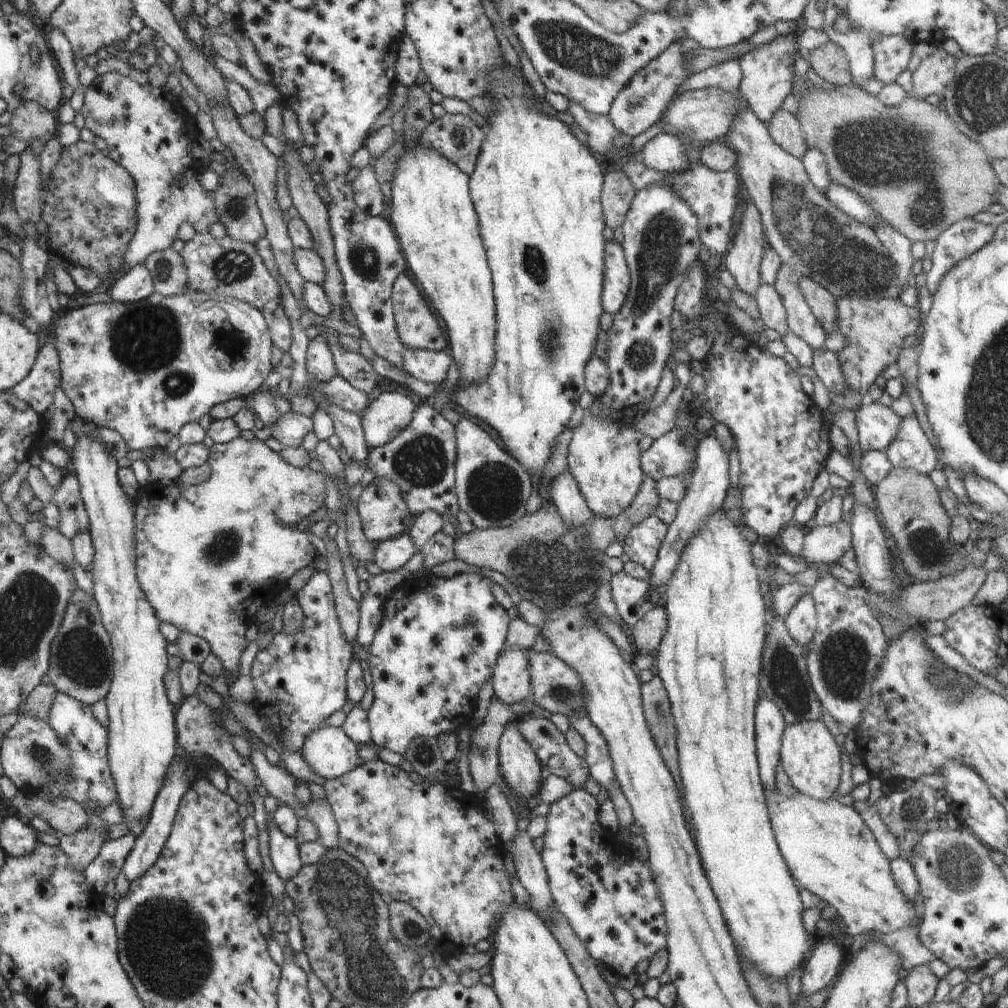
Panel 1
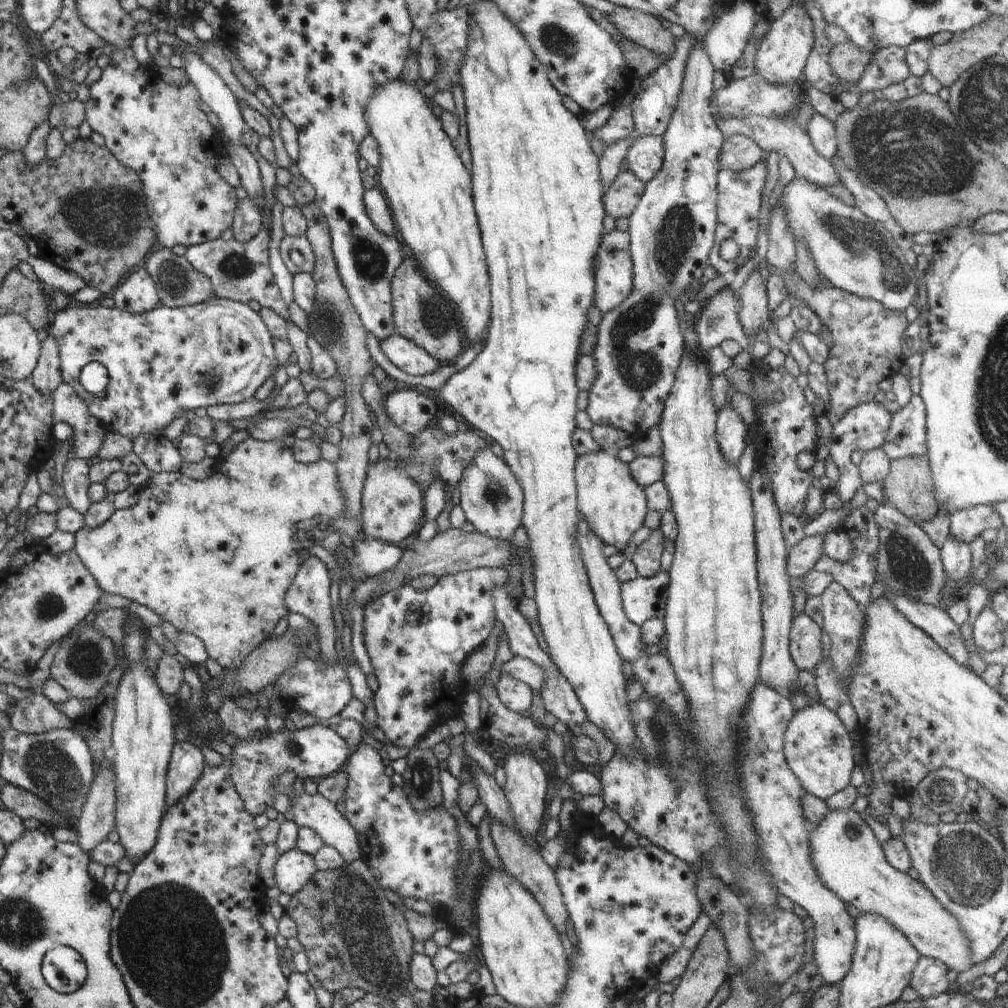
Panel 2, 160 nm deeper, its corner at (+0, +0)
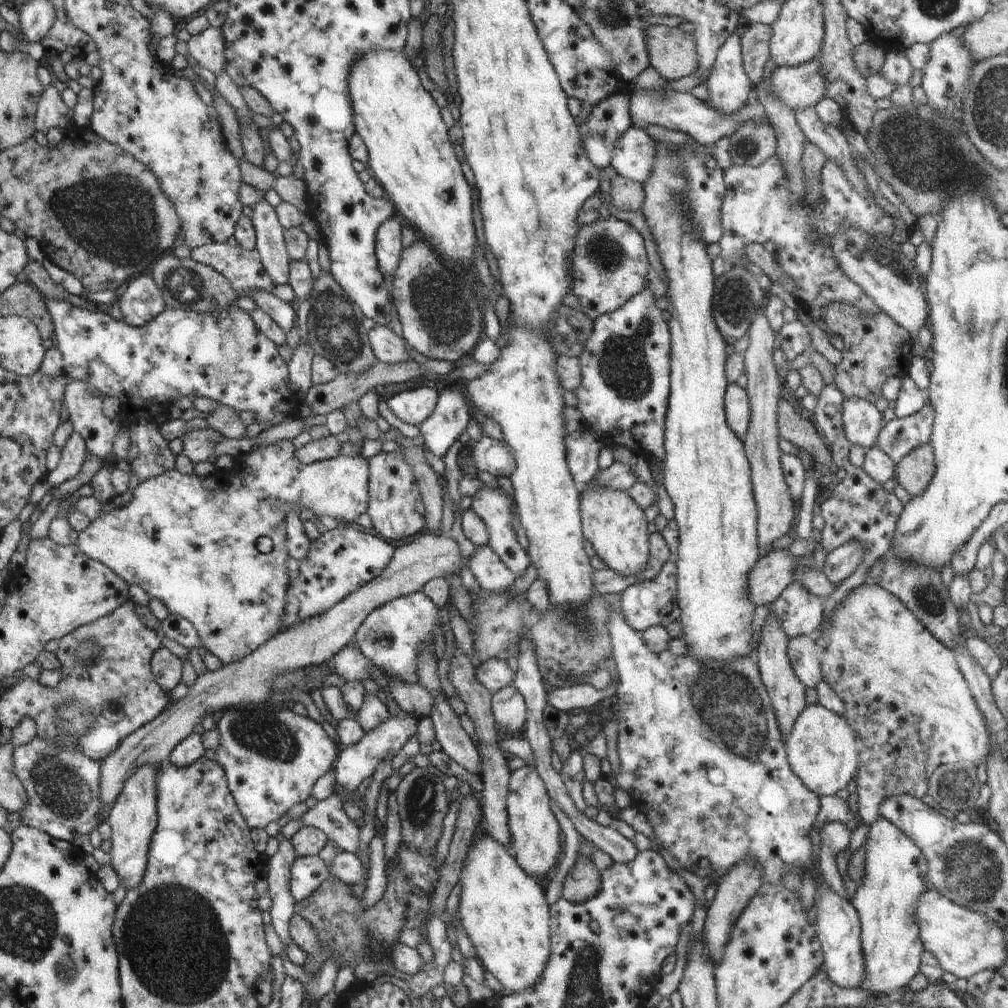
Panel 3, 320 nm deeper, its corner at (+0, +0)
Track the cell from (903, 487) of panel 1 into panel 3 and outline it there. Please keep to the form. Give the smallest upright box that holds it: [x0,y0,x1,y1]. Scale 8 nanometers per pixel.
[894,442,935,497]

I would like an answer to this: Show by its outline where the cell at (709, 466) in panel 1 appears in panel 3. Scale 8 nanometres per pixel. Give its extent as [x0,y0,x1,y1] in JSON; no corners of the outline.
[724,383,750,441]

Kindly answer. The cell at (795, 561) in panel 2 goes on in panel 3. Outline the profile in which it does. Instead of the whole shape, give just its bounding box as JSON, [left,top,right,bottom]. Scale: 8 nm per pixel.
[746,550,797,606]

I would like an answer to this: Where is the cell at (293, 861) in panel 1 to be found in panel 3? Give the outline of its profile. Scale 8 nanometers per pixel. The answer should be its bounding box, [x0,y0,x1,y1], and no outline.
[290,856,329,903]

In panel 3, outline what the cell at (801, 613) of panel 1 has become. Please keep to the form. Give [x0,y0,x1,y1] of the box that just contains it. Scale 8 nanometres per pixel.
[787,635,822,688]

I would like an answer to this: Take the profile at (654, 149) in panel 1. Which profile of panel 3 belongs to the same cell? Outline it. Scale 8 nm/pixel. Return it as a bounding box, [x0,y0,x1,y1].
[609,127,653,184]

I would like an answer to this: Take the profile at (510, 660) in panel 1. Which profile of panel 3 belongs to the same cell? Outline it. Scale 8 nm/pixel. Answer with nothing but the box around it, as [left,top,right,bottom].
[491,685,527,732]

